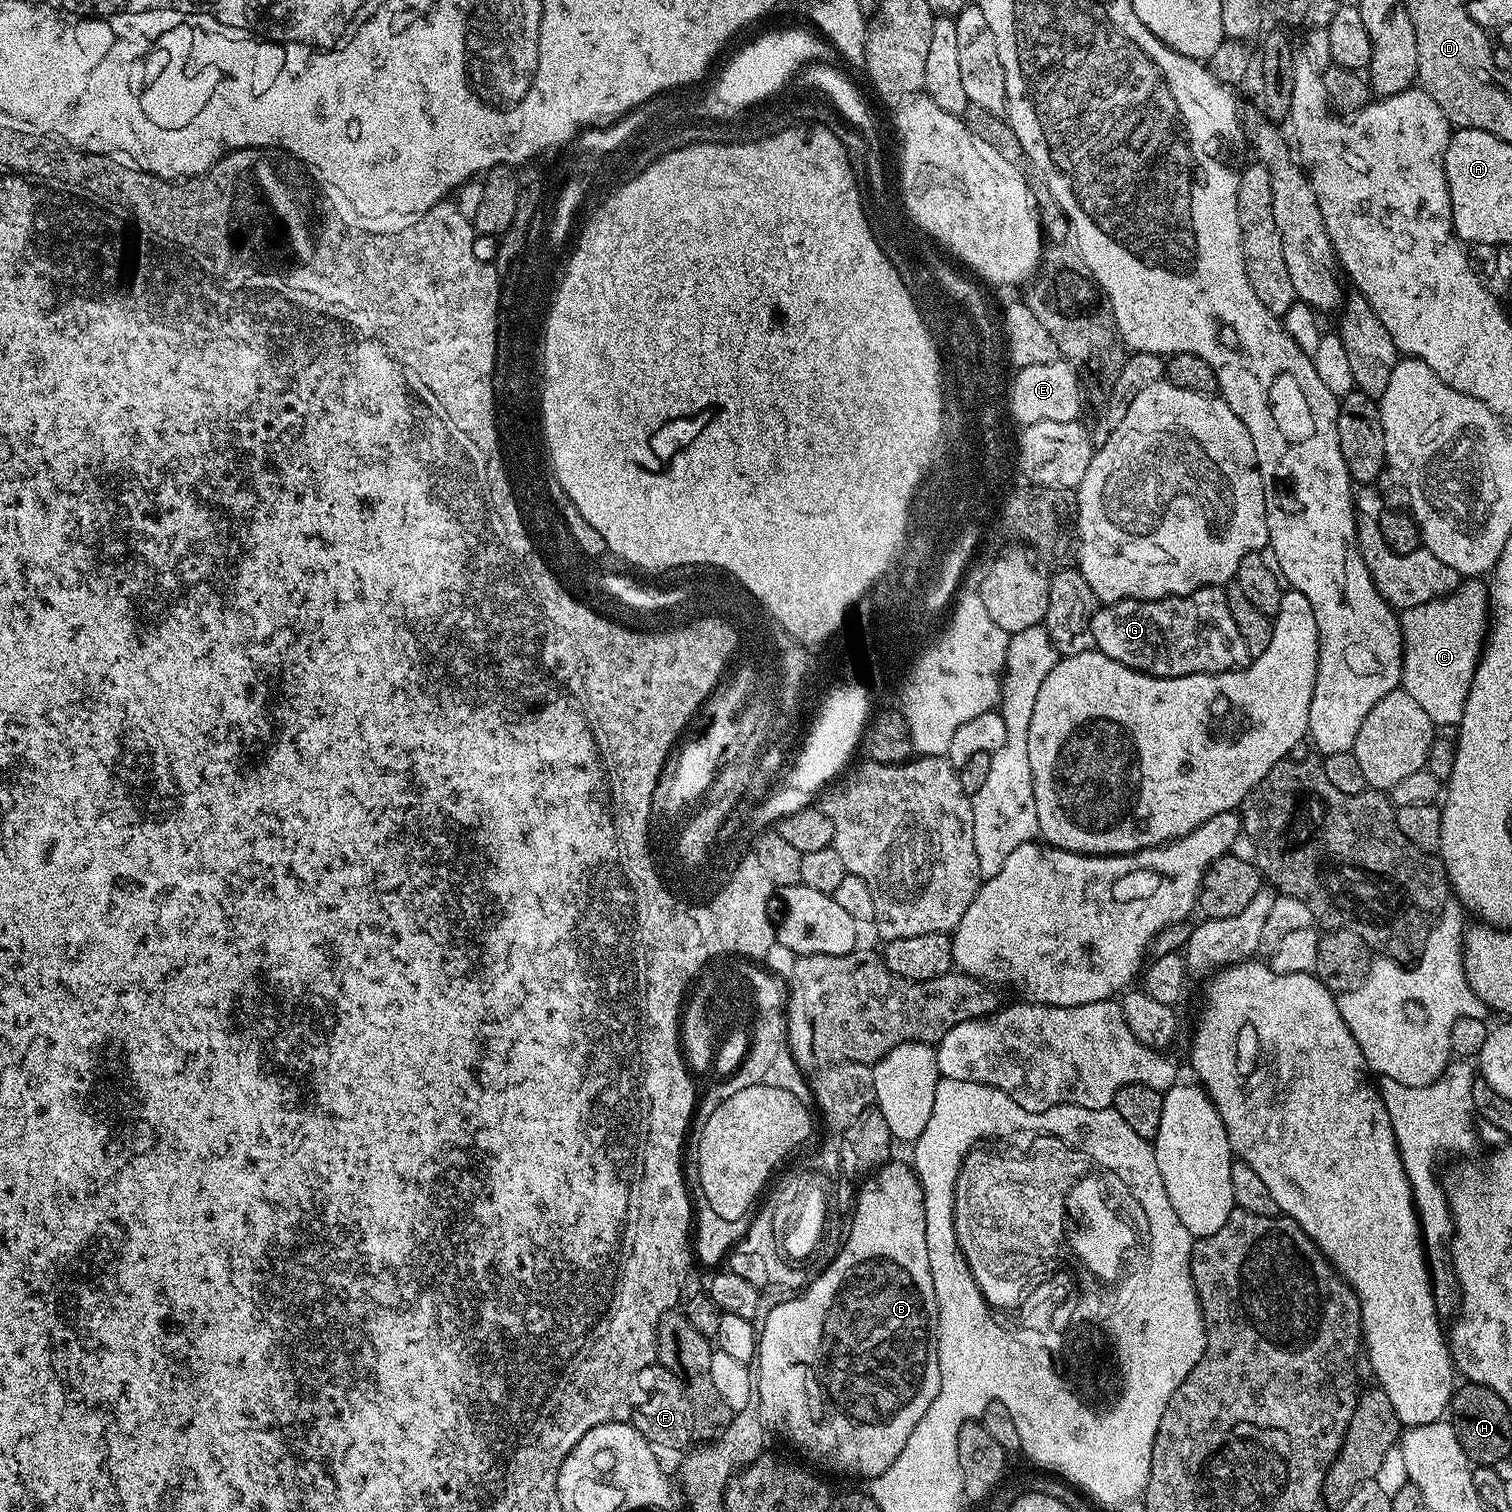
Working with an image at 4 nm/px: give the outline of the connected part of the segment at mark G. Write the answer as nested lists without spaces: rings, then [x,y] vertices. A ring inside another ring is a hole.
[[[1220,586],[1200,588],[1185,596],[1167,596],[1161,600],[1119,600],[1116,604],[1097,607],[1096,613],[1092,616],[1092,633],[1096,643],[1095,651],[1106,654],[1106,658],[1114,658],[1114,662],[1127,668],[1133,668],[1135,672],[1144,672],[1148,676],[1157,676],[1158,678],[1178,678],[1179,676],[1206,674],[1207,672],[1231,672],[1244,668],[1250,659],[1246,650],[1246,642],[1242,642],[1242,634],[1234,622],[1234,614],[1230,614],[1227,591]]]

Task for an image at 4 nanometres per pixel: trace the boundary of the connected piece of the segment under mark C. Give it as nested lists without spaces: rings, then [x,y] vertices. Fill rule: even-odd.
[[[1476,578],[1465,579],[1456,591],[1399,613],[1404,639],[1402,690],[1410,694],[1410,698],[1430,714],[1433,725],[1439,727],[1440,724],[1444,728],[1459,725],[1490,631],[1488,588],[1480,583]]]

